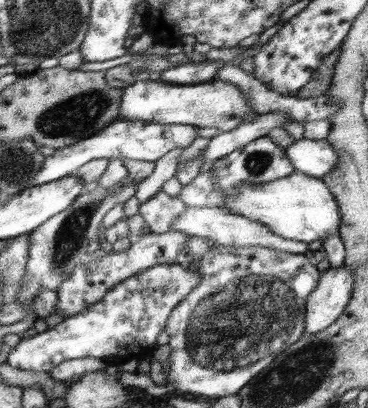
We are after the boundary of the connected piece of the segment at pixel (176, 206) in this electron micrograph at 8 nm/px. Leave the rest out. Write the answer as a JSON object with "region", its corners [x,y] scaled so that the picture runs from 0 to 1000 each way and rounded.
{"region":[[[432,468],[394,498],[380,498],[375,525],[391,532],[391,547],[410,571],[454,571],[467,549],[505,517],[508,502],[486,480],[465,483]]]}

